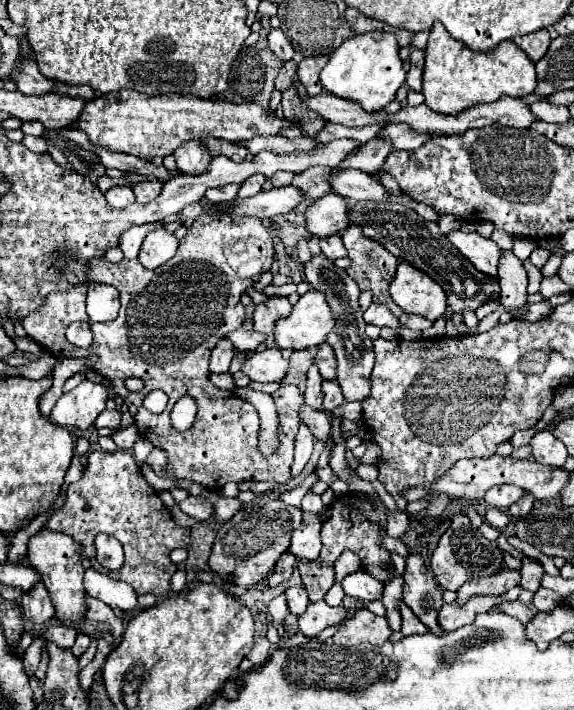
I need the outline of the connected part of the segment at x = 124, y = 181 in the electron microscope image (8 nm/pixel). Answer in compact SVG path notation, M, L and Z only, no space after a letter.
M102 176L96 183L98 188L105 193L108 189L116 185L128 185L129 178L127 176L122 176L118 178L110 178L107 176Z

